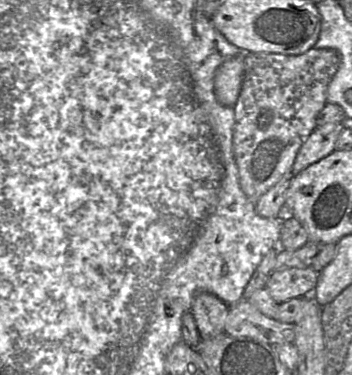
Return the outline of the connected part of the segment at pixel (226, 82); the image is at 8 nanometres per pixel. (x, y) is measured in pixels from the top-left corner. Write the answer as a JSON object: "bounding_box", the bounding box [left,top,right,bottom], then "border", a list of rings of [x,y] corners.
{"bounding_box":[214,52,245,107],"border":[[[242,52],[226,60],[219,66],[214,76],[214,93],[217,101],[234,107],[242,88],[245,53]]]}

